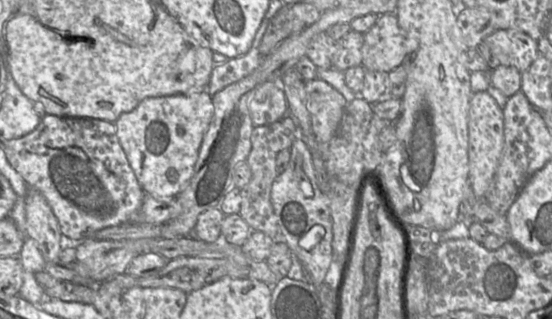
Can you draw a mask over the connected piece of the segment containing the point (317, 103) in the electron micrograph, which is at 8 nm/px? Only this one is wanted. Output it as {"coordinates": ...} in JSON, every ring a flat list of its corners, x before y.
{"coordinates":[[318,78,305,81,305,93,312,131,320,143,328,144,339,128,348,102,340,92]]}

